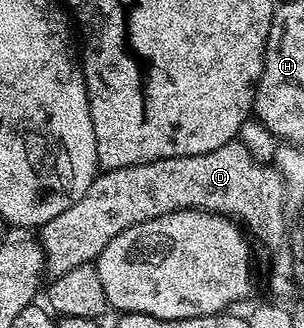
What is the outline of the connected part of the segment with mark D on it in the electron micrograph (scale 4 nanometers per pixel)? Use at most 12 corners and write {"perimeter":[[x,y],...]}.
{"perimeter":[[236,139],[100,172],[38,226],[46,272],[182,209],[282,233],[284,174]]}

